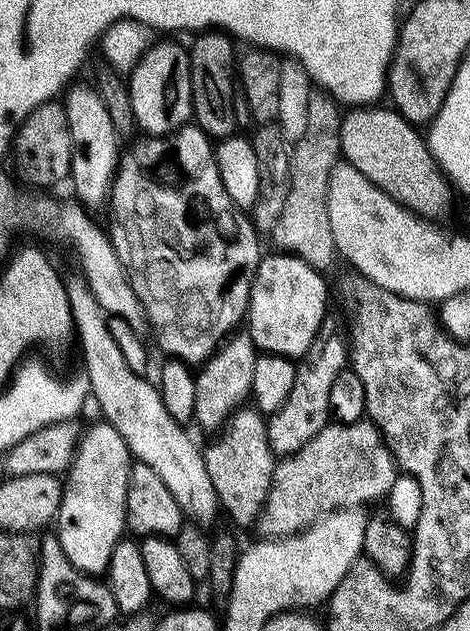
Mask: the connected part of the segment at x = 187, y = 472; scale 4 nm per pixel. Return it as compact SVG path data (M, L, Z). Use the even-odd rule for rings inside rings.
M67 276L65 282L68 303L72 307L76 342L82 348L81 368L88 377L93 400L98 400L98 405L106 416L103 417L105 424L120 431L124 443L130 448L131 458L152 467L152 471L164 479L164 487L172 491L172 499L176 499L183 514L191 522L206 527L214 516L219 516L220 506L212 487L212 479L208 479L203 450L197 449L193 439L182 430L185 429L183 422L168 415L168 407L164 407L157 384L153 380L148 381L145 376L134 374L131 367L128 367L123 352L110 334L110 317L100 307L85 277Z

